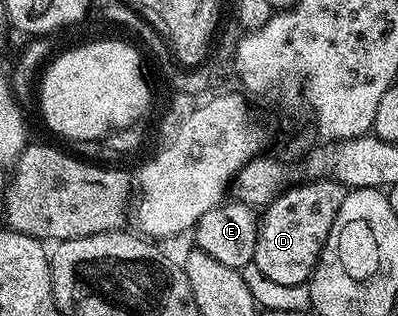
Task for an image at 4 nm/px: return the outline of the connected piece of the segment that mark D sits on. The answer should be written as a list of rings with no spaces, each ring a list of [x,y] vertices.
[[[310,179],[294,184],[283,189],[275,201],[261,210],[252,264],[260,267],[272,283],[304,285],[314,274],[324,243],[332,231],[332,223],[336,223],[336,211],[340,211],[347,190],[333,179]]]

